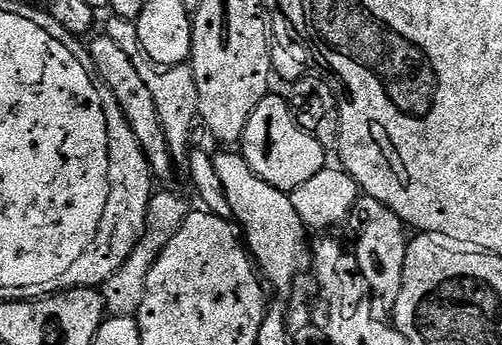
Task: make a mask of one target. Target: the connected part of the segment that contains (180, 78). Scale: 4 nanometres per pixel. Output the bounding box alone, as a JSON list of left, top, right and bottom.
[104,17,199,165]

